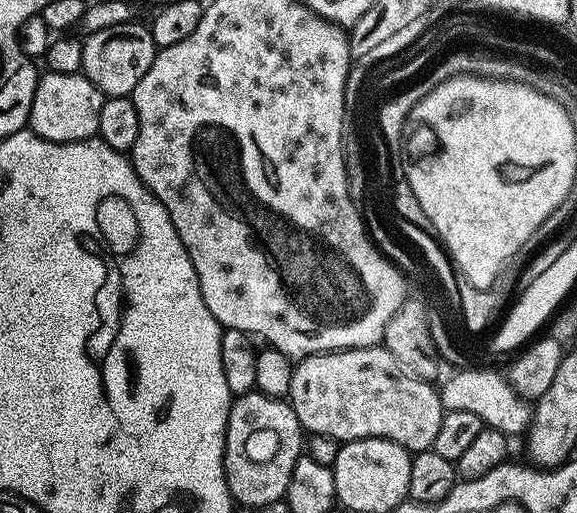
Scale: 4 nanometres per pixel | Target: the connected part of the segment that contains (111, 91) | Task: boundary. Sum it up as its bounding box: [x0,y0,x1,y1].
[82,19,159,97]

